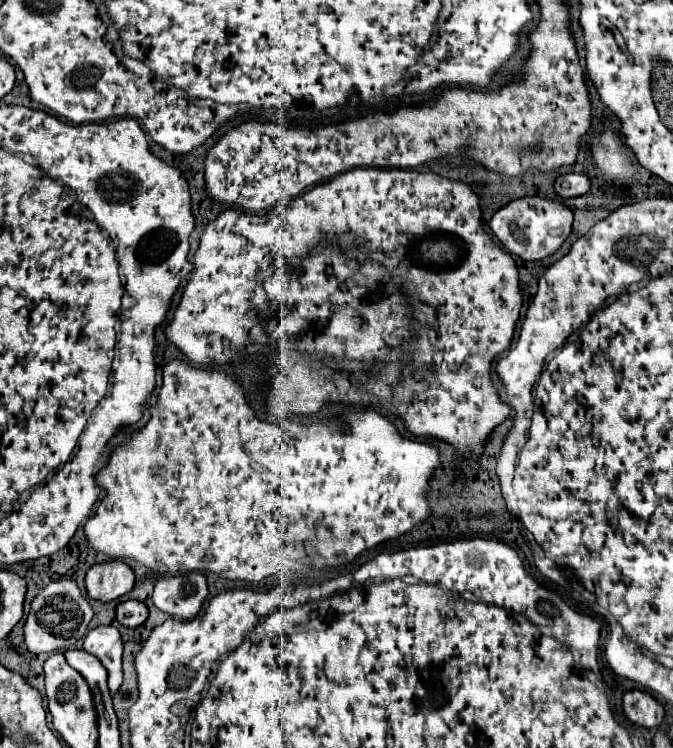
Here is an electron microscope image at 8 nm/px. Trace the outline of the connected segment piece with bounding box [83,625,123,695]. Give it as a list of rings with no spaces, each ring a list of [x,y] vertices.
[[[99,625],[87,633],[83,649],[87,653],[95,655],[103,663],[103,667],[109,673],[107,687],[109,687],[111,695],[115,695],[123,681],[123,669],[121,669],[123,641],[121,641],[119,631],[113,625]]]

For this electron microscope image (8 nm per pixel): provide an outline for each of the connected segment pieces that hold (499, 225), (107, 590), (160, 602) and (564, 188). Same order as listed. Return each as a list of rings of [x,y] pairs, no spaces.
[[[521,197],[501,207],[491,217],[489,227],[511,255],[519,255],[525,261],[539,261],[547,255],[553,255],[563,245],[571,233],[571,223],[573,211],[565,203],[541,197]]]
[[[103,561],[89,567],[85,575],[87,593],[97,601],[113,601],[133,589],[133,571],[123,561]]]
[[[191,571],[157,579],[151,599],[157,609],[169,613],[171,617],[191,619],[199,613],[207,593],[205,575]]]
[[[567,173],[567,175],[559,175],[555,181],[555,191],[559,197],[567,199],[567,197],[579,197],[585,195],[591,187],[591,181],[587,175],[583,173]]]

